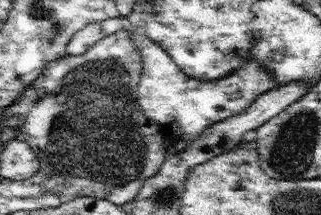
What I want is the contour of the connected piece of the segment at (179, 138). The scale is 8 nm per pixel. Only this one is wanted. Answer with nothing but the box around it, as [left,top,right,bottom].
[130,30,276,156]

